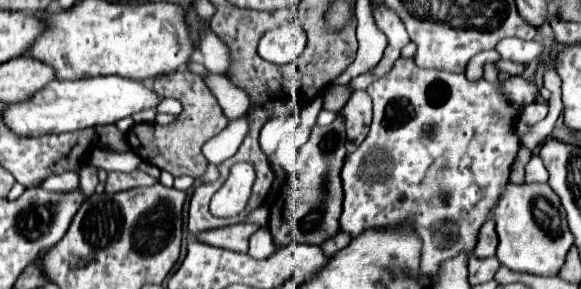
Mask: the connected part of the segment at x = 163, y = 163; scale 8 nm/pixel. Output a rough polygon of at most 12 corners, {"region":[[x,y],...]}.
{"region":[[191,71],[153,81],[183,103],[177,123],[137,123],[129,147],[173,177],[205,169],[201,147],[229,123]]}

